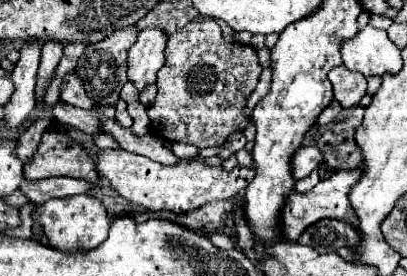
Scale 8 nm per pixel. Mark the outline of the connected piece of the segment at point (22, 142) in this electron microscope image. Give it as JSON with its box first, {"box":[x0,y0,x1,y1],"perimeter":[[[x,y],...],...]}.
{"box":[18,117,52,165],"perimeter":[[[44,117],[44,119],[38,119],[28,131],[24,131],[18,139],[18,159],[26,165],[26,161],[30,161],[30,157],[36,153],[36,147],[38,147],[38,141],[42,137],[42,133],[46,131],[46,127],[50,127],[52,119],[50,117]]]}

